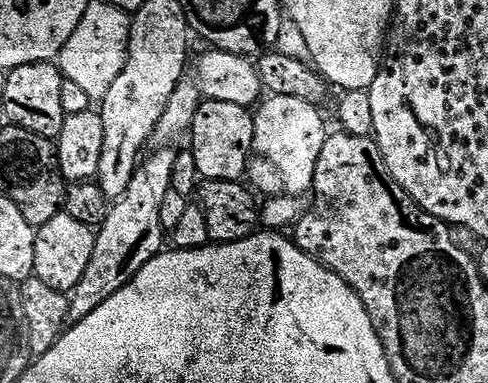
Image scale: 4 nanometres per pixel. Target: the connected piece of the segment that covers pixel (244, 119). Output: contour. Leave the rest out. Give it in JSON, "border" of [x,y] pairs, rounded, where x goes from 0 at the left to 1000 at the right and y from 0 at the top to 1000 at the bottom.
{"border":[[[430,258],[391,300],[395,352],[395,426],[420,467],[492,470],[504,454],[514,397],[520,392],[518,337],[523,300],[508,279],[492,279],[465,264]]]}

